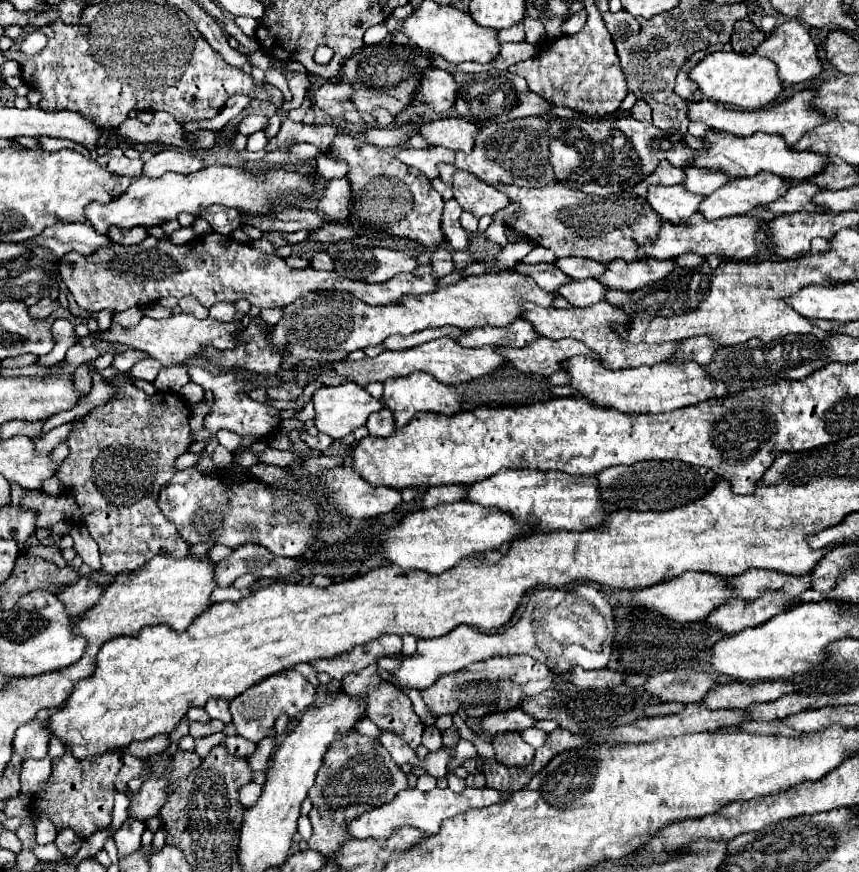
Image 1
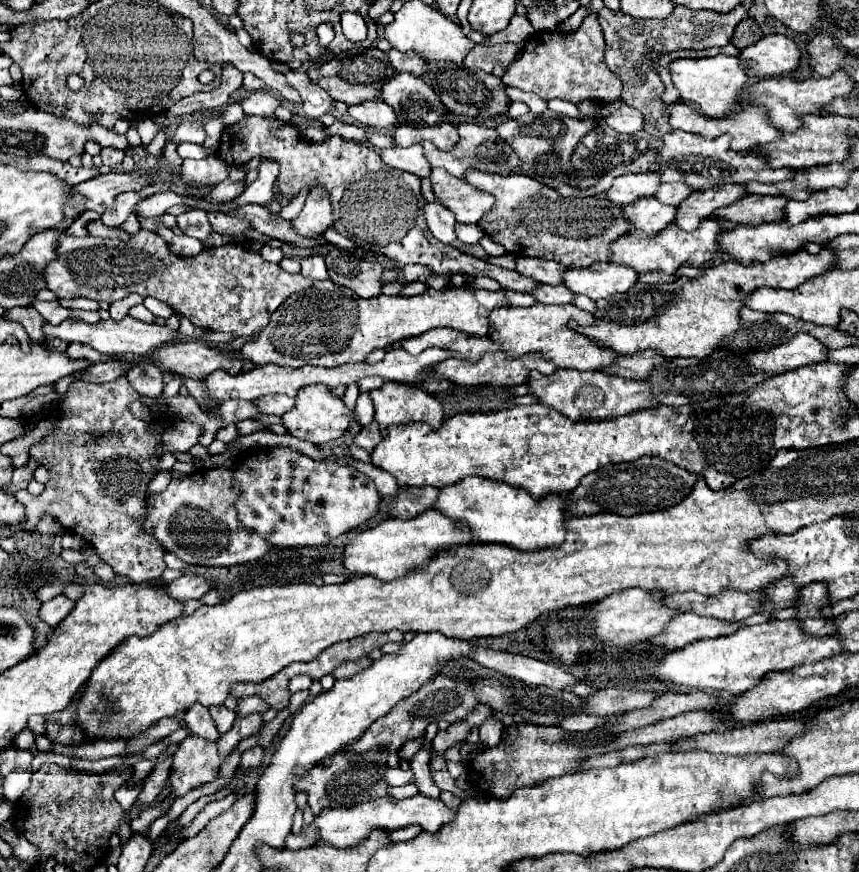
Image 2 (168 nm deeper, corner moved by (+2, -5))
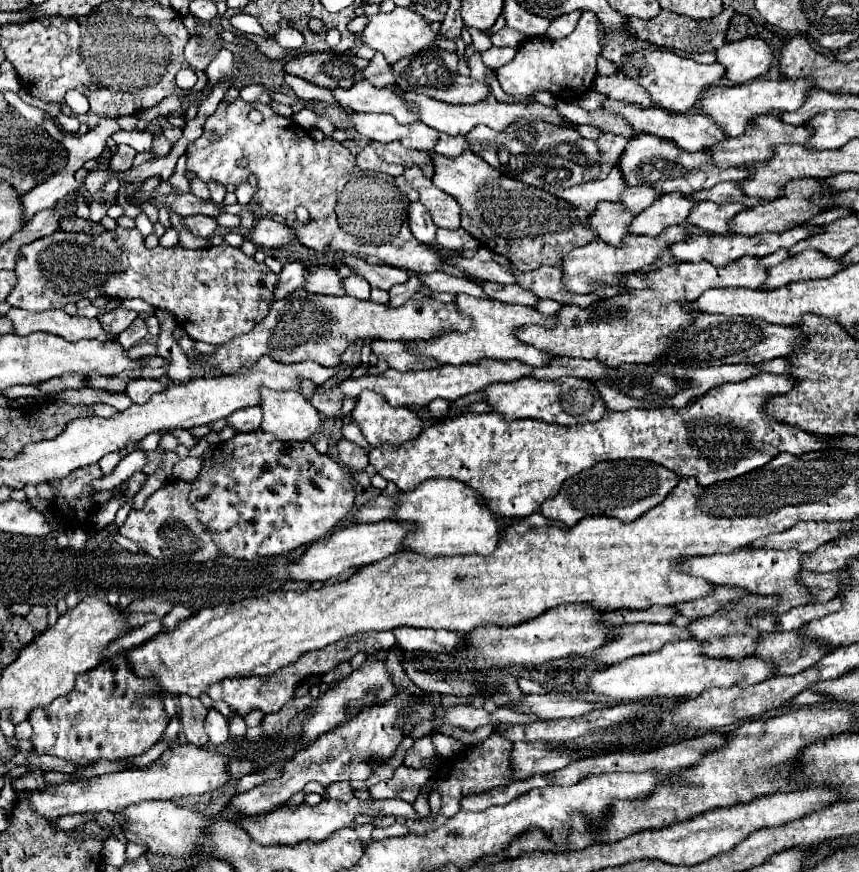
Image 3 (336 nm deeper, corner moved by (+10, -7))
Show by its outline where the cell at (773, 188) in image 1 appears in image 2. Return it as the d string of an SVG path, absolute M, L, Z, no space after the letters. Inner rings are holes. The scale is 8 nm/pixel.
M724 184L720 188L708 188L708 190L696 190L692 192L680 206L676 206L676 224L682 230L694 230L700 220L712 216L714 210L728 206L736 200L746 196L742 184Z

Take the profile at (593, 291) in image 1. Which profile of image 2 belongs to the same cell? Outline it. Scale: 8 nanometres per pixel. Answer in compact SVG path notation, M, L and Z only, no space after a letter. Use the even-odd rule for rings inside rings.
M540 284L540 288L536 288L536 292L532 292L532 296L540 302L540 304L568 304L574 298L574 292L570 292L566 286L548 286L548 284Z

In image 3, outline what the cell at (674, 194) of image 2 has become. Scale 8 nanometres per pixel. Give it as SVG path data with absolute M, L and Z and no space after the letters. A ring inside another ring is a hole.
M628 186L628 190L622 194L622 204L632 212L640 212L644 208L650 208L662 194L662 190L650 186Z

